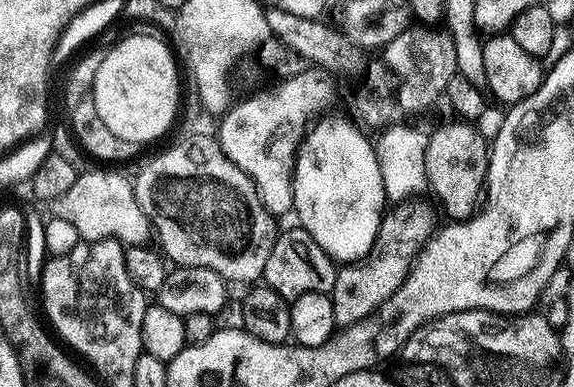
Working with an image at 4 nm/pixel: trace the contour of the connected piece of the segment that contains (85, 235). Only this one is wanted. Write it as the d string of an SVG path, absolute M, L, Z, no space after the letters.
M94 166L91 172L79 171L76 182L56 201L57 215L76 226L83 241L115 240L123 246L146 244L152 236L150 219L138 205L133 179L122 172L109 172L106 166Z

